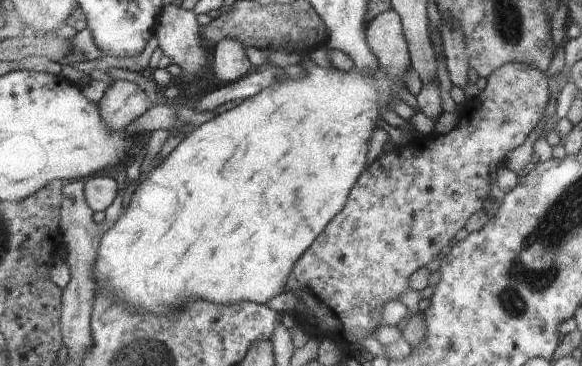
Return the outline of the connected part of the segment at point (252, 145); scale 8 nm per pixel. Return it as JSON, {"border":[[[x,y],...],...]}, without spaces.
{"border":[[[309,55],[303,58],[301,64],[305,68],[303,77],[276,81],[271,87],[245,99],[233,109],[216,115],[211,121],[199,127],[190,129],[183,141],[169,153],[169,157],[149,173],[148,179],[138,186],[129,207],[125,209],[125,215],[115,227],[111,227],[105,233],[101,241],[99,261],[95,265],[95,281],[98,289],[109,289],[109,293],[115,293],[117,301],[123,301],[127,309],[147,309],[149,313],[157,313],[157,315],[169,315],[173,313],[173,309],[181,309],[181,305],[193,305],[195,300],[211,301],[219,305],[237,305],[247,302],[267,306],[269,300],[283,291],[283,285],[288,285],[293,269],[304,253],[312,248],[320,238],[320,234],[324,232],[327,223],[331,223],[344,210],[345,203],[348,203],[347,195],[365,169],[367,143],[371,139],[371,131],[375,129],[375,121],[383,111],[393,110],[396,103],[400,101],[397,95],[399,81],[385,75],[385,71],[381,68],[377,69],[377,73],[361,73],[354,66],[347,72],[336,68],[323,69],[315,65]]]}

